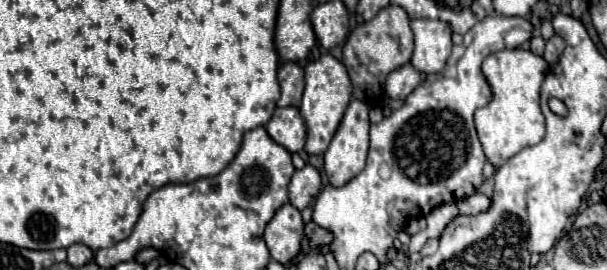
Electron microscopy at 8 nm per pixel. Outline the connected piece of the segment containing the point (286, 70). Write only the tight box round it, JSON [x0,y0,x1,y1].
[277,63,303,107]

